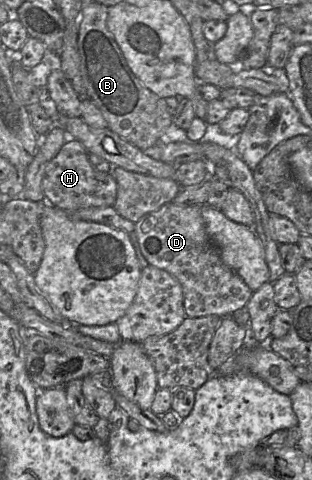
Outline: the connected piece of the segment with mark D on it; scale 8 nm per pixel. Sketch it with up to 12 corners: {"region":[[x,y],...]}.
{"region":[[201,206],[135,222],[149,265],[181,284],[186,317],[224,318],[253,291],[223,263]]}

